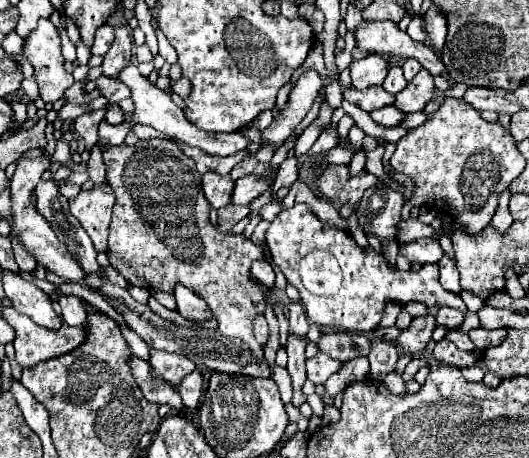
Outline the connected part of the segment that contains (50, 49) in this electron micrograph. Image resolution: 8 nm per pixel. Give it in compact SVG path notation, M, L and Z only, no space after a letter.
M50 19L38 21L38 27L30 33L28 43L24 43L24 57L34 67L34 77L40 85L40 97L44 103L58 101L74 83L72 75L64 67L60 35Z

